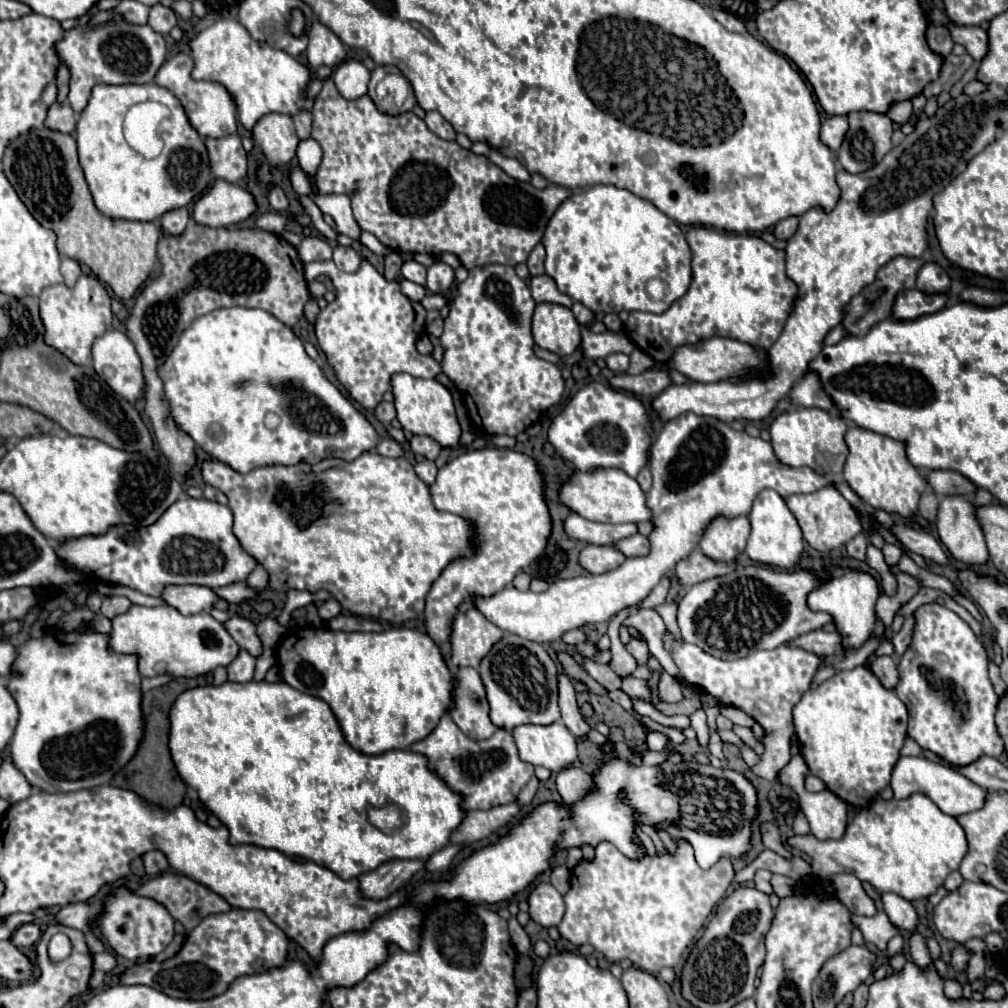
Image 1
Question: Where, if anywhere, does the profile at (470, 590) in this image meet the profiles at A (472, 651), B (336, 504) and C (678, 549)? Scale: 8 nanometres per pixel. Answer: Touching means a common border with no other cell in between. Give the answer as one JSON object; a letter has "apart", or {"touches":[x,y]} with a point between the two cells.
{"A":{"touches":[449,637]},"B":{"touches":[455,558]},"C":{"touches":[491,594]}}

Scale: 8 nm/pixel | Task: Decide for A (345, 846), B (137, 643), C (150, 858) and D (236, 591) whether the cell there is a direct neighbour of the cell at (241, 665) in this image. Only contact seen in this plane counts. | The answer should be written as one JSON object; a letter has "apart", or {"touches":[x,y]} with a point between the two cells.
{"A":{"touches":[239,682]},"B":{"touches":[234,657]},"C":"apart","D":"apart"}

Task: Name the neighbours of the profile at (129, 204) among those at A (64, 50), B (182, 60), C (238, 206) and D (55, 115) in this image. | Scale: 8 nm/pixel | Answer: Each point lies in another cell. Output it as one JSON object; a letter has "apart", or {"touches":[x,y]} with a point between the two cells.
{"A":{"touches":[110,84]},"B":{"touches":[182,108]},"C":{"touches":[205,192]},"D":{"touches":[76,124]}}

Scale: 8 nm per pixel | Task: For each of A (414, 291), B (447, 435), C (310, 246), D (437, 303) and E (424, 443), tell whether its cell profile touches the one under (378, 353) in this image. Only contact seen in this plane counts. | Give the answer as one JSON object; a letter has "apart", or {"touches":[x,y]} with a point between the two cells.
{"A":{"touches":[404,294]},"B":{"touches":[410,374]},"C":{"touches":[317,261]},"D":{"touches":[422,306]},"E":"apart"}

